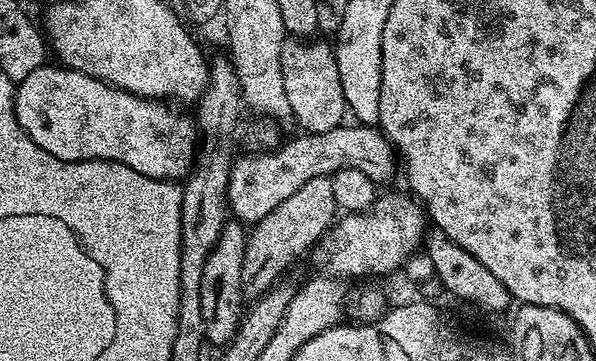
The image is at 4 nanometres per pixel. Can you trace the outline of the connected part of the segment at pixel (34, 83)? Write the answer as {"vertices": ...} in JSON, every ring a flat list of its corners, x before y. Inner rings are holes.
{"vertices":[[45,64,30,72,16,86,16,119,32,137,34,144,46,148,50,156,67,162,93,162,101,158,107,162,121,162,142,176,165,180,187,179,194,166,194,122,191,117,171,110,169,103,154,98,140,98,129,90,117,90,108,82,69,70,63,64]]}

